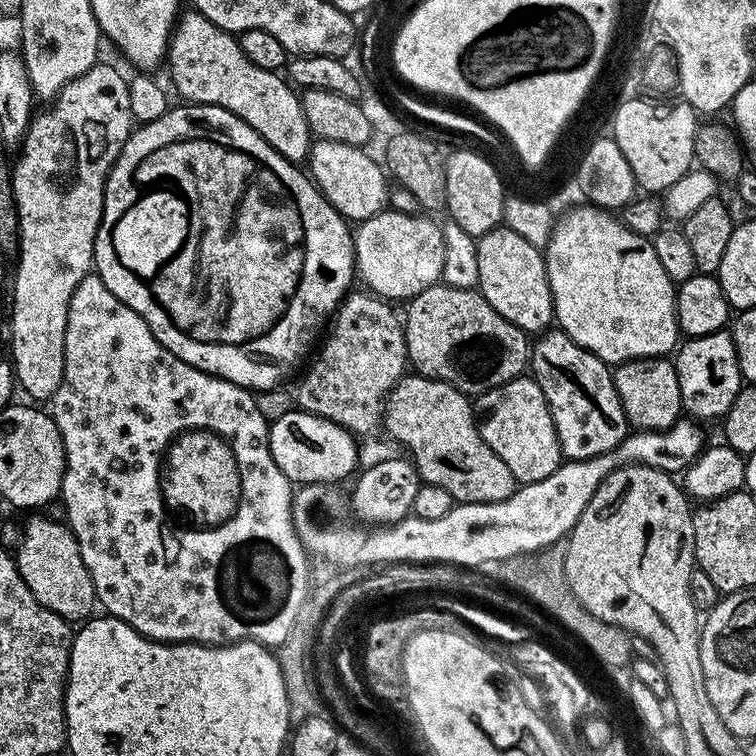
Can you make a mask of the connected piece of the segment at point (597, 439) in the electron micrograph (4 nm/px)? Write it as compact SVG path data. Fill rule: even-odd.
M552 326L539 333L530 344L530 376L538 382L542 394L546 394L546 402L550 406L550 414L554 418L554 426L558 434L561 453L568 460L585 460L612 452L629 435L630 425L622 410L622 402L618 398L618 390L612 381L613 369L599 360L590 350L578 346Z

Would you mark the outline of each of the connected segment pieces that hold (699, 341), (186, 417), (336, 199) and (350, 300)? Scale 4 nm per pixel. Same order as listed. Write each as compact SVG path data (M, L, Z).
M731 331L685 339L675 349L674 363L678 374L678 390L682 390L683 411L696 422L719 421L725 417L742 389L738 354L734 350Z
M90 274L86 278L82 278L82 282L78 282L78 286L74 290L74 298L70 298L70 310L68 311L68 321L66 322L64 373L62 374L62 382L50 401L50 415L62 434L64 449L66 450L66 470L62 478L59 499L64 500L64 512L68 515L66 523L71 528L74 538L82 550L82 562L86 562L86 570L90 570L90 578L94 582L99 607L107 615L118 617L119 620L126 622L134 631L141 632L149 640L158 640L169 644L218 645L234 644L238 640L255 640L256 643L265 646L277 646L283 642L283 639L290 633L291 628L298 624L299 608L309 593L308 560L310 561L310 556L309 553L305 552L304 543L301 542L294 530L294 518L292 517L294 485L291 480L286 478L286 474L282 474L282 470L278 470L278 462L274 462L274 458L270 454L268 449L268 429L270 424L264 420L261 411L258 410L256 405L256 397L249 389L238 386L229 380L206 374L197 368L192 368L174 354L170 354L170 350L166 350L166 346L162 346L162 342L158 342L158 338L154 338L150 326L146 326L146 322L142 322L142 318L138 314L134 314L134 310L130 310L130 306L126 306L121 300L114 298L114 294L110 294L110 290L106 290L100 276Z
M317 139L306 161L312 183L349 222L359 222L368 220L371 216L377 216L379 212L385 211L388 204L389 177L380 164L376 165L375 158L367 156L366 153L364 148Z
M349 291L337 308L336 315L332 317L330 327L323 337L324 345L322 340L316 361L309 366L308 373L300 380L300 385L294 388L294 397L295 403L303 411L326 418L357 437L363 438L367 432L381 427L384 402L388 399L392 387L400 381L401 376L405 375L409 362L404 325L398 312L392 309L395 307L371 291L356 291Z

